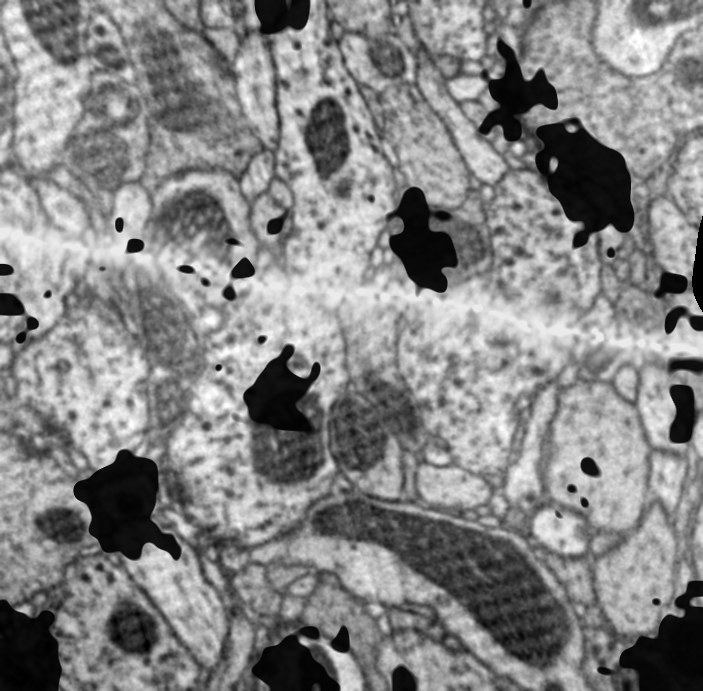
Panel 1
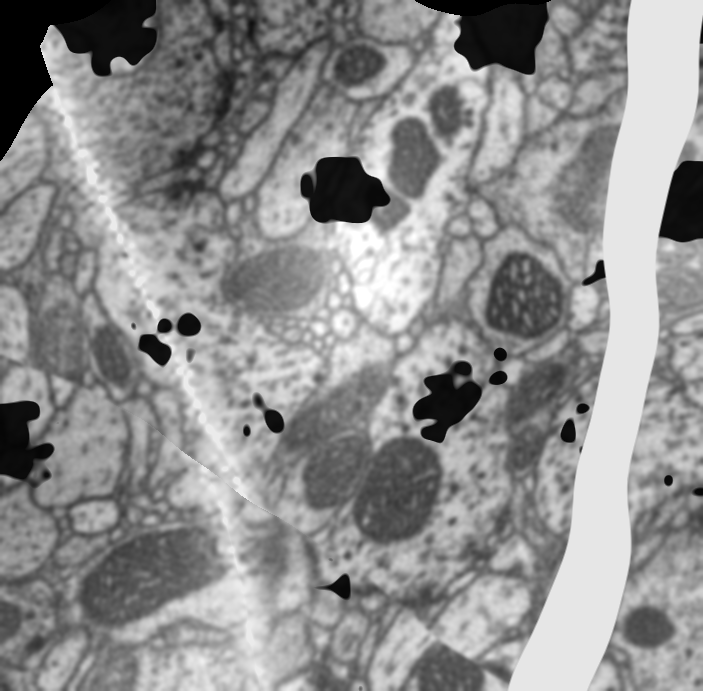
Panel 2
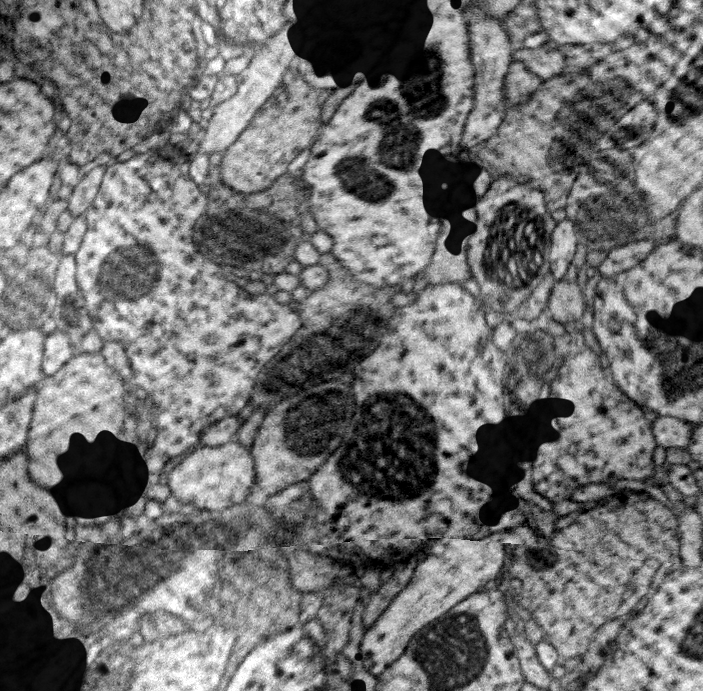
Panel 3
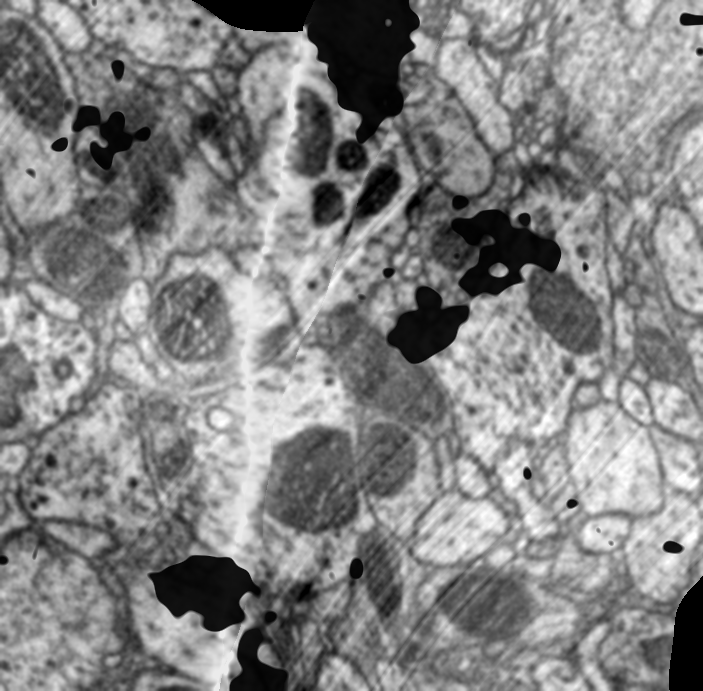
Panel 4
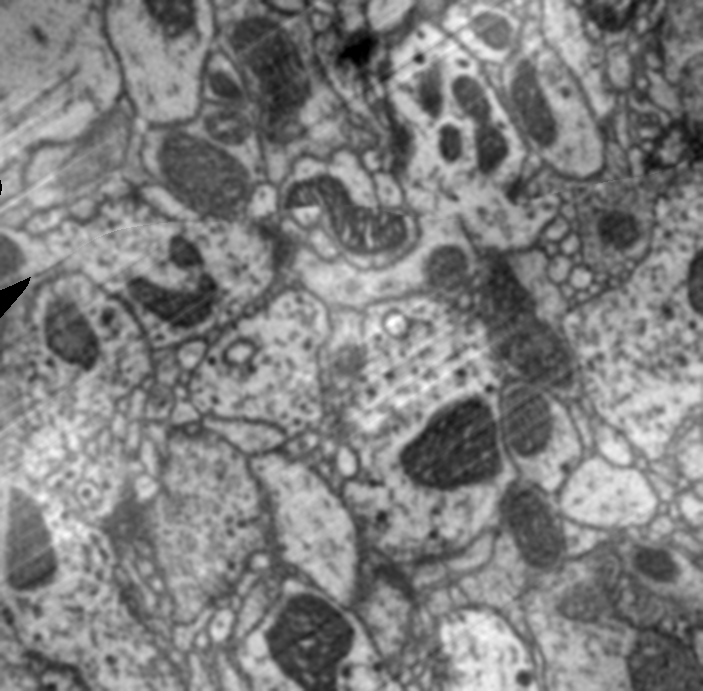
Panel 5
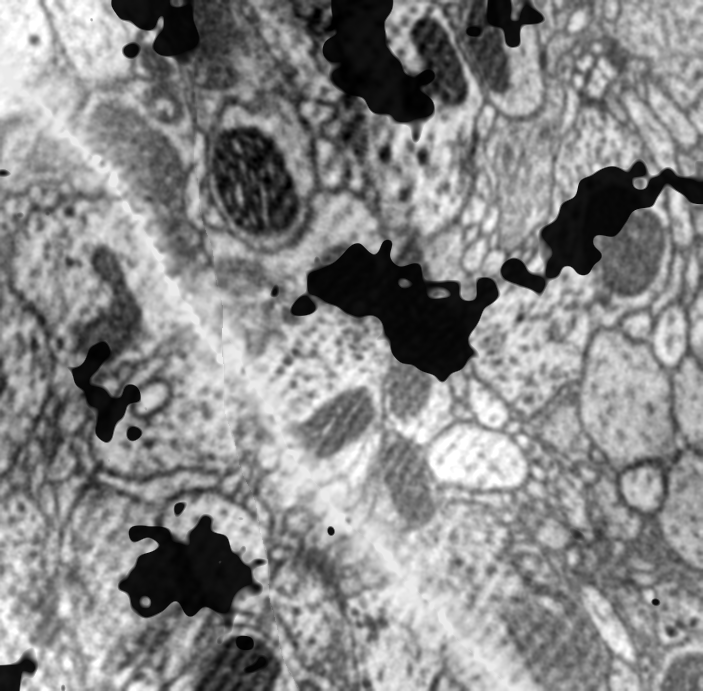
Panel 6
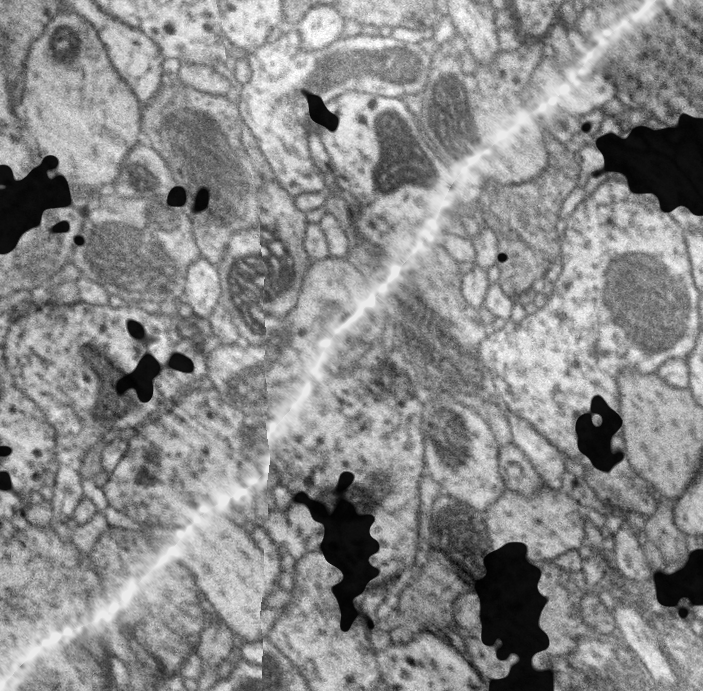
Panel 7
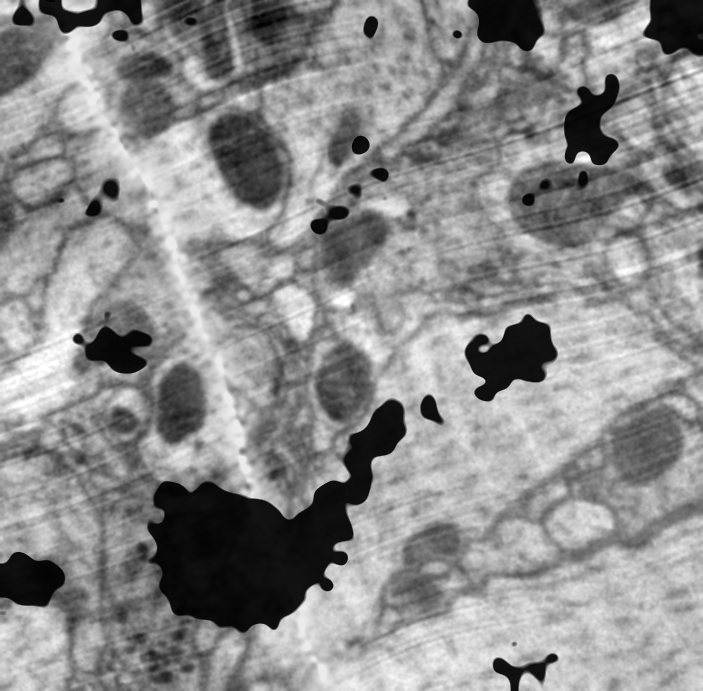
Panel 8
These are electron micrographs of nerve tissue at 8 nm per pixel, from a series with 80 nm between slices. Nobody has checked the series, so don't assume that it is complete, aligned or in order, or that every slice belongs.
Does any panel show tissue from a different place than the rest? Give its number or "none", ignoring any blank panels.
8

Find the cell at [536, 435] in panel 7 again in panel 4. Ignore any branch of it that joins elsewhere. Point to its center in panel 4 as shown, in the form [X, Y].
[473, 479]

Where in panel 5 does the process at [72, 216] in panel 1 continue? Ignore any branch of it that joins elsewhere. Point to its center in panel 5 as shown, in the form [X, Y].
[159, 196]

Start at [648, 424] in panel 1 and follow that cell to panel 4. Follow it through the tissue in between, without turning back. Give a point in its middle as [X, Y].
[673, 409]

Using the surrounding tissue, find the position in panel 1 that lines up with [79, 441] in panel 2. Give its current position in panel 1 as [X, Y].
[607, 435]

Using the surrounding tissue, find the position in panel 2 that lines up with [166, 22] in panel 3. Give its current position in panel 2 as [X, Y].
[180, 49]

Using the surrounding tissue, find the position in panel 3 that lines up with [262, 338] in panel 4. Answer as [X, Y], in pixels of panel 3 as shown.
[451, 266]

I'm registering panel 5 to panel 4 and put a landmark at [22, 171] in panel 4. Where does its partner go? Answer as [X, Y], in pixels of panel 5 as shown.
[151, 86]

